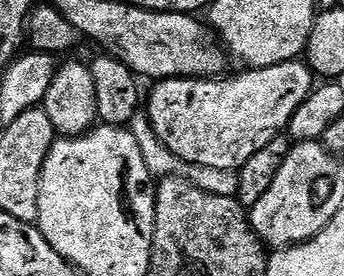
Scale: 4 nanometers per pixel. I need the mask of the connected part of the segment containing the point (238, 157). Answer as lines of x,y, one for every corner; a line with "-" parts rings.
291,59
285,63
278,65
270,65
269,67
257,67
255,69
244,69
241,75
225,74
223,77
215,79
161,79
155,84
156,87
152,92
147,92
146,105
148,108
146,114
152,128
157,137
162,141
162,145
166,145
166,149
170,149
170,153
174,153
174,157
178,157
183,163
190,163
193,167
209,167
210,169
226,169
227,171
236,171
250,157
254,157
254,153
258,153
258,149
266,149
266,145
270,145
270,141
281,138
282,133
287,132
290,117
294,117
294,113
298,109
298,105
302,105
302,101
306,101
306,97
314,90
314,72
307,62
300,59

